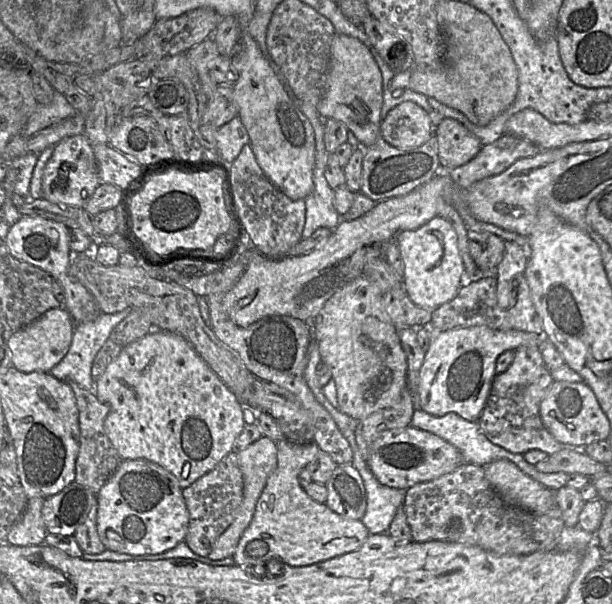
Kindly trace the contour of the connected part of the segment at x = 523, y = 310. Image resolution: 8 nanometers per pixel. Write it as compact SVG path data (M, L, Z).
M517 275L512 280L511 302L508 309L502 309L498 305L496 285L496 279L488 276L462 286L452 300L433 311L430 330L442 332L456 328L486 326L493 330L514 329L537 335L544 334L542 320L536 312L525 276Z

